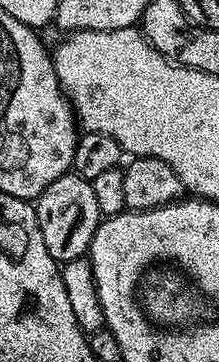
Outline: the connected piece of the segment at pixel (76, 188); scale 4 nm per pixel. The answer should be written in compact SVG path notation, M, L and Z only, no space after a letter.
M74 172L62 174L45 192L39 195L35 215L41 228L41 240L49 248L49 256L60 264L84 257L91 249L91 241L97 232L101 215L97 208L97 196L93 196L90 181Z

